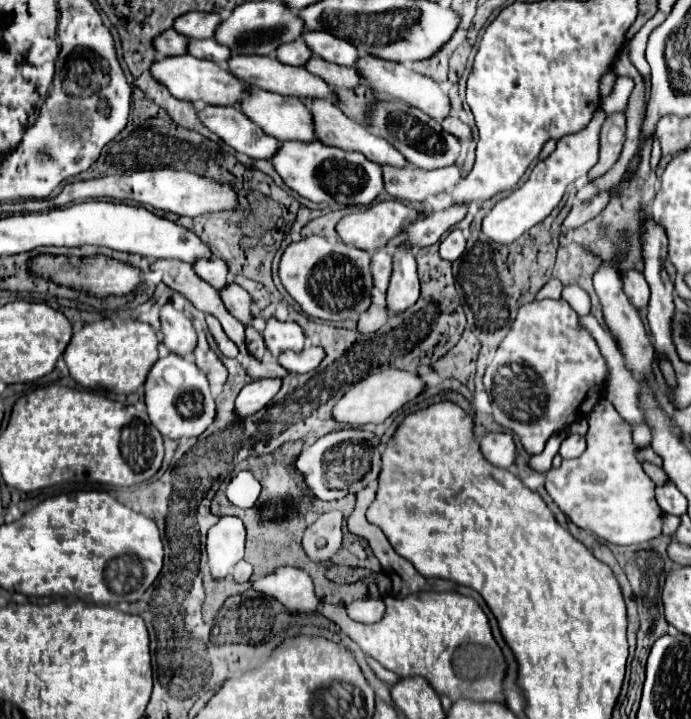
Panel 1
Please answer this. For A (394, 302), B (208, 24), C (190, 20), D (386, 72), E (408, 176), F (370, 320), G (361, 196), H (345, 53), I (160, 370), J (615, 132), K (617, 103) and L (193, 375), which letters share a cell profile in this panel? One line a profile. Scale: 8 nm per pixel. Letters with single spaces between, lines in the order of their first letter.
A
B C
D
E
F
G
H
I L
J
K

